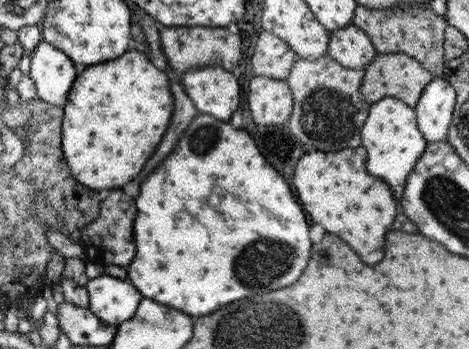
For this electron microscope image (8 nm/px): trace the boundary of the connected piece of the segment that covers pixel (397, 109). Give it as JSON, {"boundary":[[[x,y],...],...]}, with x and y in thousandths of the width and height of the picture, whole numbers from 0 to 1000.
{"boundary":[[[832,275],[800,289],[787,301],[780,344],[768,370],[768,401],[785,444],[780,450],[785,501],[810,507],[819,524],[827,524],[840,570],[851,576],[868,501],[908,421],[908,404],[889,370],[883,309]]]}

